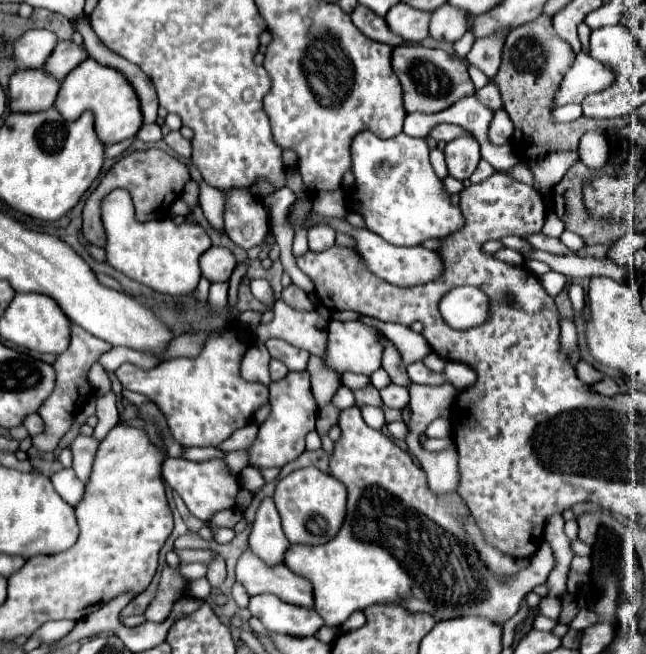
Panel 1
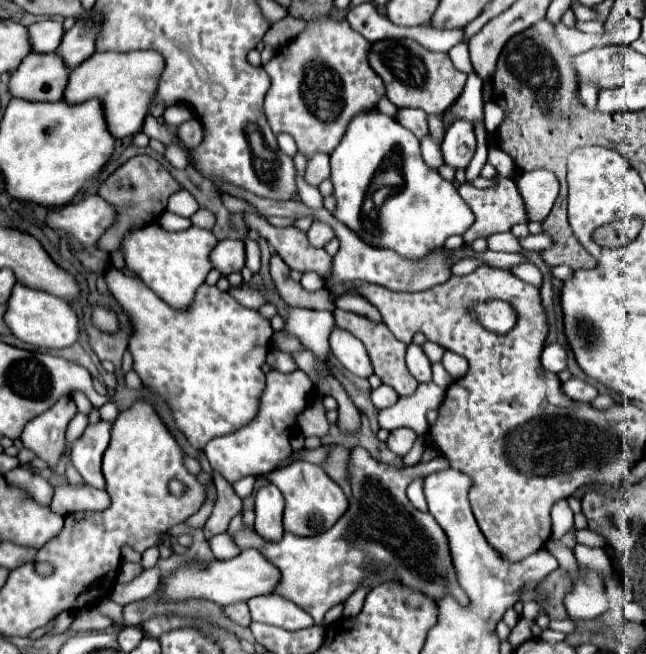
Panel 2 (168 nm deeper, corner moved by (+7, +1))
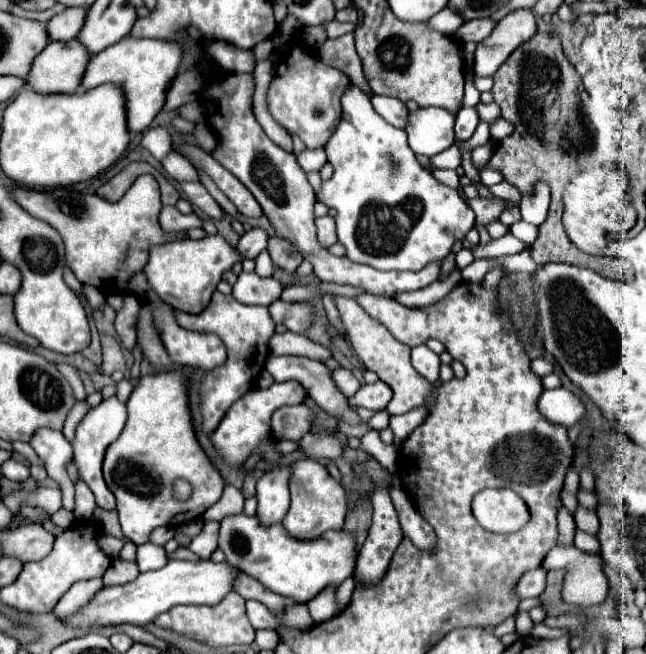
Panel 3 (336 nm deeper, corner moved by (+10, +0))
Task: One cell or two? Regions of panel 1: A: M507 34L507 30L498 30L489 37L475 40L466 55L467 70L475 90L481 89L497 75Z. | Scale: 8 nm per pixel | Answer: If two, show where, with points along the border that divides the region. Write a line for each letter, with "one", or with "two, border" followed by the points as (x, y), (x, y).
A: two, border (467, 64), (473, 64), (490, 79)

